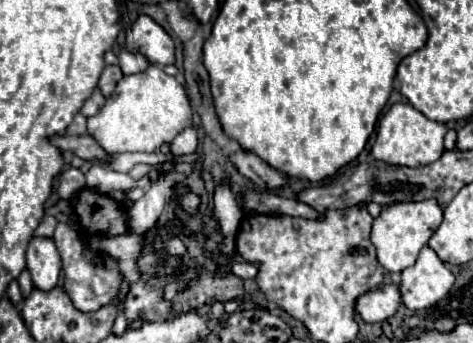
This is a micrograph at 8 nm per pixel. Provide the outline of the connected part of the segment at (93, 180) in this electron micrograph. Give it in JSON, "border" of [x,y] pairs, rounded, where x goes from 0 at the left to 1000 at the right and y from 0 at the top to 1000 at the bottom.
{"border":[[[201,478],[184,507],[184,542],[214,566],[235,566],[235,554],[268,554],[268,548],[311,548],[319,536],[315,513],[281,525],[273,507],[222,496],[218,484]]]}

